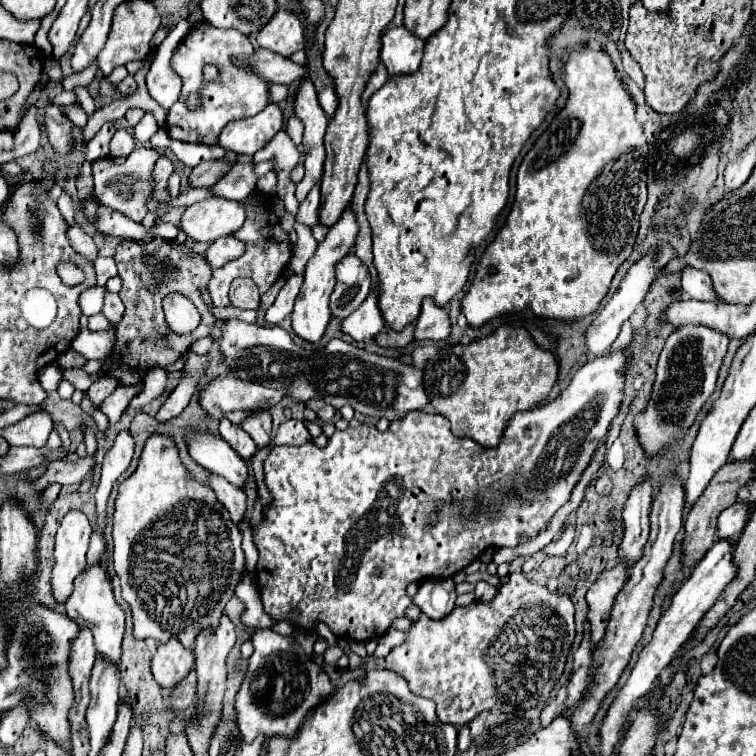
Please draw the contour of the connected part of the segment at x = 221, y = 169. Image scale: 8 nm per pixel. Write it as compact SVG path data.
M201 161L197 167L193 167L193 171L189 173L189 187L211 187L213 183L217 183L227 171L231 169L231 165L227 161Z

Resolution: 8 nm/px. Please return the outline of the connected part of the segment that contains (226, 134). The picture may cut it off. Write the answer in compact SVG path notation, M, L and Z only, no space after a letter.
M269 103L261 113L249 119L231 121L221 131L217 143L225 151L233 151L237 155L255 155L277 135L283 125L285 119L281 109L275 103Z

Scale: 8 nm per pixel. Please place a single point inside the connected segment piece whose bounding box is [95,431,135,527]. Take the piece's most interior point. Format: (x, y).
(117, 459)

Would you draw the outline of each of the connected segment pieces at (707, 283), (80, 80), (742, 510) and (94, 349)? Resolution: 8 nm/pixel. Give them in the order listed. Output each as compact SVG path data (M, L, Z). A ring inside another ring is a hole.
M685 267L681 273L681 287L685 293L689 293L691 299L697 301L719 301L719 297L713 291L711 277L703 269L693 269Z
M97 59L91 62L91 65L84 69L81 73L74 73L68 76L64 76L61 80L64 91L72 91L76 87L86 87L94 79L98 70Z
M737 503L737 505L721 511L719 521L717 521L719 537L727 539L727 537L739 533L745 527L745 523L747 523L747 511L749 511L747 503Z
M113 325L105 331L89 331L81 329L79 335L73 339L71 349L83 355L85 359L99 359L103 361L107 355L111 355L111 345L115 343L115 331Z

